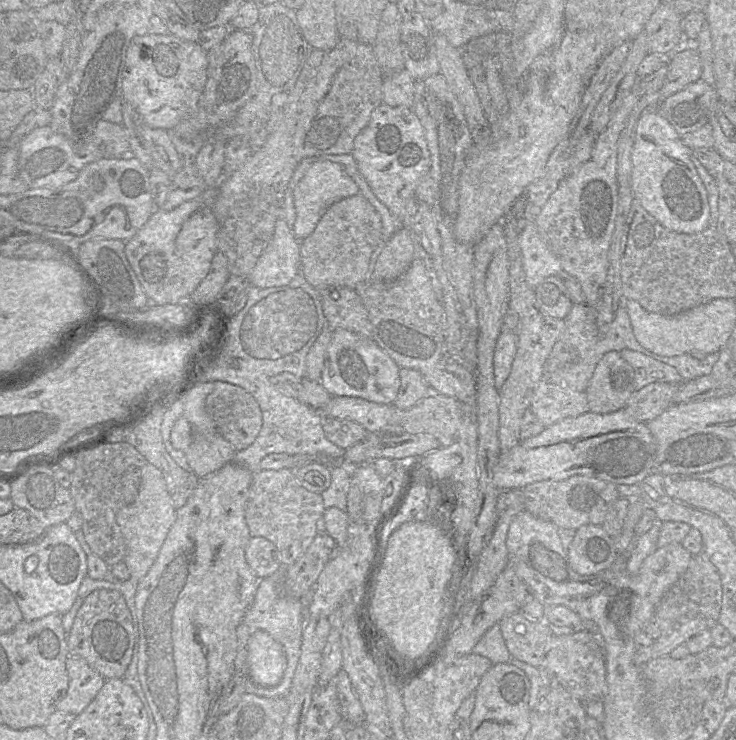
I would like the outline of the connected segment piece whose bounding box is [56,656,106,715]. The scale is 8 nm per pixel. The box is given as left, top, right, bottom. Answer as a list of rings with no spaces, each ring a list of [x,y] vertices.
[[[69,656],[66,659],[66,670],[69,678],[68,689],[56,710],[78,715],[95,698],[106,679],[80,656]]]

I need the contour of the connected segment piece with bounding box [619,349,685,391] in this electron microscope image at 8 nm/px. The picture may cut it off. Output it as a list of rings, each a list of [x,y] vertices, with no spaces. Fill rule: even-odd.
[[[623,349],[619,353],[633,368],[634,391],[650,383],[681,384],[685,382],[677,370],[668,364],[630,349]]]

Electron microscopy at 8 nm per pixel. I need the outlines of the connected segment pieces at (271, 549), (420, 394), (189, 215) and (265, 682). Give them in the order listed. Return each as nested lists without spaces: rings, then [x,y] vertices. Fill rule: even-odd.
[[[251,537],[245,549],[245,558],[259,579],[266,578],[281,567],[276,546],[264,537]]]
[[[400,368],[399,377],[400,387],[393,403],[399,409],[411,408],[430,392],[433,392],[424,376],[417,370]]]
[[[198,199],[189,200],[172,210],[155,209],[148,221],[126,241],[125,255],[151,304],[191,303],[190,295],[206,277],[217,252],[217,222],[212,208]]]
[[[257,630],[249,637],[246,674],[254,683],[265,687],[278,685],[286,665],[282,645],[268,632]]]

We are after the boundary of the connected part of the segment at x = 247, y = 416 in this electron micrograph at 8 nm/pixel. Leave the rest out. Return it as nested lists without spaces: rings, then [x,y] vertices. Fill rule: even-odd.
[[[215,381],[215,388],[206,397],[205,407],[219,433],[236,452],[255,441],[262,426],[262,413],[257,401],[246,390],[228,382]]]

